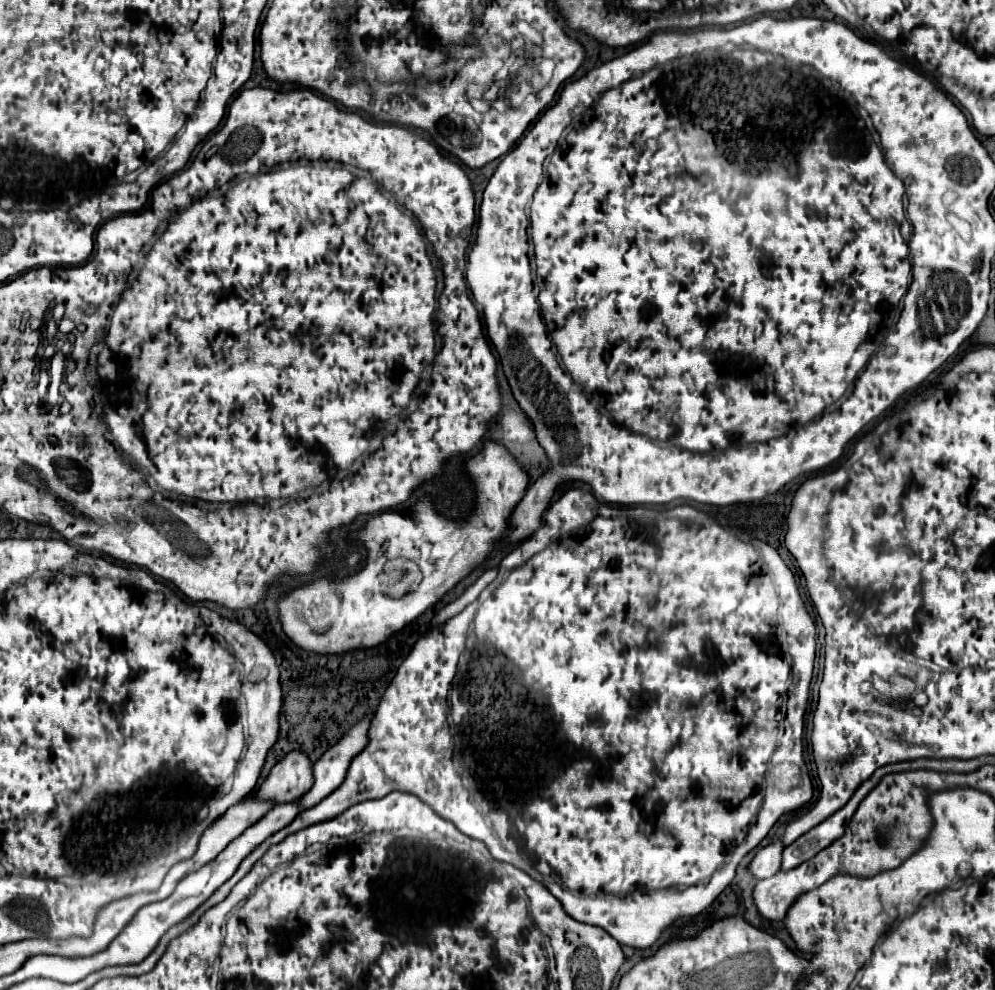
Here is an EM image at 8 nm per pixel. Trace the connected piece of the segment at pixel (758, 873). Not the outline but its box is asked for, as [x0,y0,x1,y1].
[750,841,784,881]

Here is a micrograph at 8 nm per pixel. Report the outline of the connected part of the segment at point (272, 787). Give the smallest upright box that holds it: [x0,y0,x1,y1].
[254,751,312,805]

